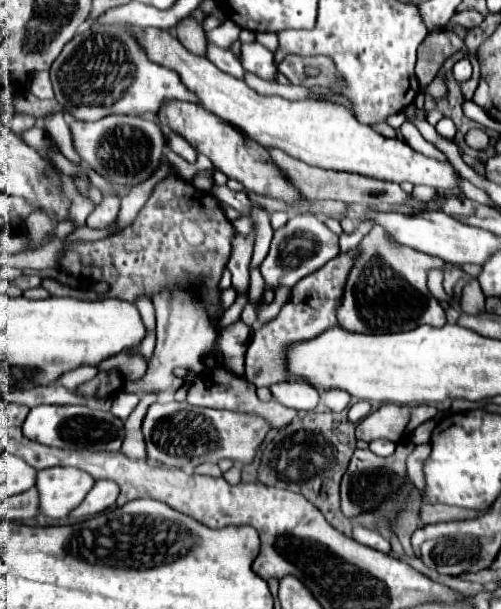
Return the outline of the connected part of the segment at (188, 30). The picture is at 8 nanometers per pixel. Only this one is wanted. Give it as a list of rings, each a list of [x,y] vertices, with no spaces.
[[[184,17],[180,19],[174,27],[172,27],[172,33],[176,35],[176,39],[180,43],[184,43],[184,47],[192,53],[198,53],[198,55],[206,55],[206,33],[204,29],[198,25],[198,21],[194,17]]]

